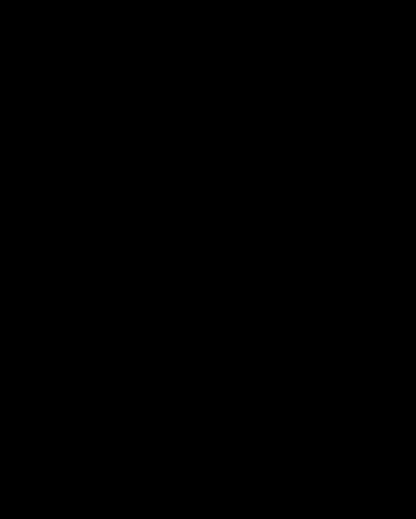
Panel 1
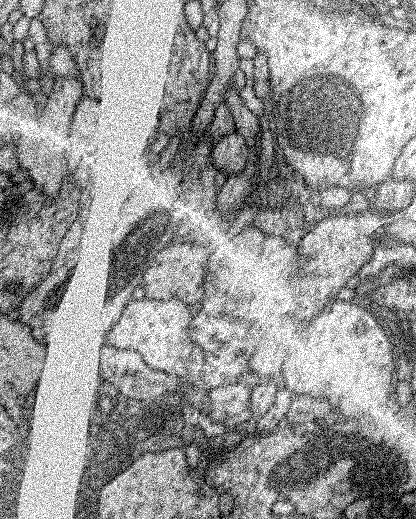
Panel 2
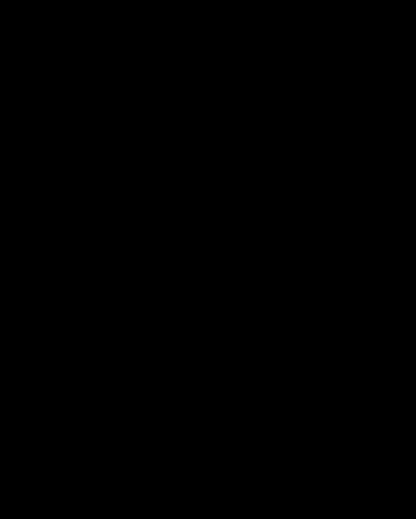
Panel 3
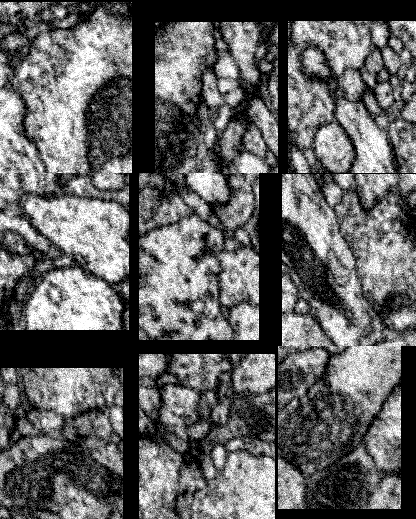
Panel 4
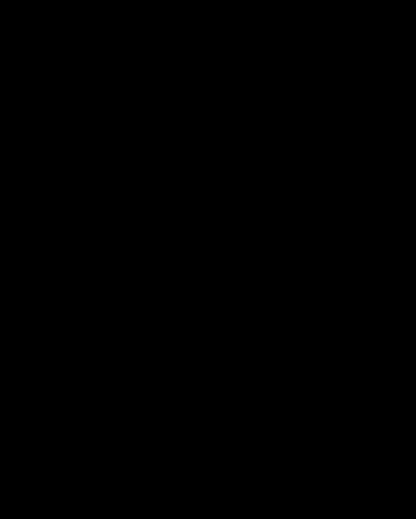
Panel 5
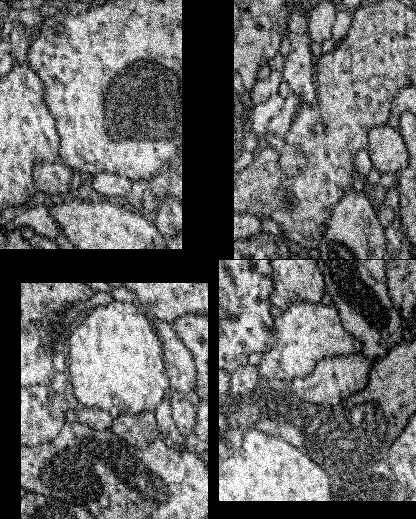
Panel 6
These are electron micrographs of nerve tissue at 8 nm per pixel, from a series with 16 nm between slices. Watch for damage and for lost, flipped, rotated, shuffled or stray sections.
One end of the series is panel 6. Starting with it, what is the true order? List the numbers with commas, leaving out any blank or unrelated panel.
6, 2, 4

